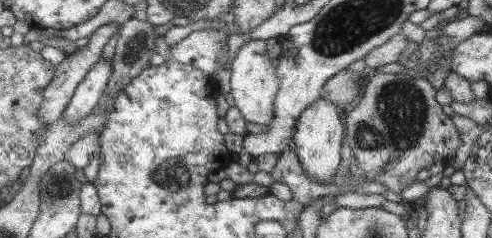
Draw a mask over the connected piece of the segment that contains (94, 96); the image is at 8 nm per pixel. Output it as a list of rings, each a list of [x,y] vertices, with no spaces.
[[[102,58],[98,64],[91,68],[83,83],[78,85],[70,105],[63,111],[62,118],[65,118],[67,124],[77,124],[81,118],[89,116],[97,108],[101,96],[107,89],[111,75],[113,75],[113,62],[111,60],[107,61]]]

